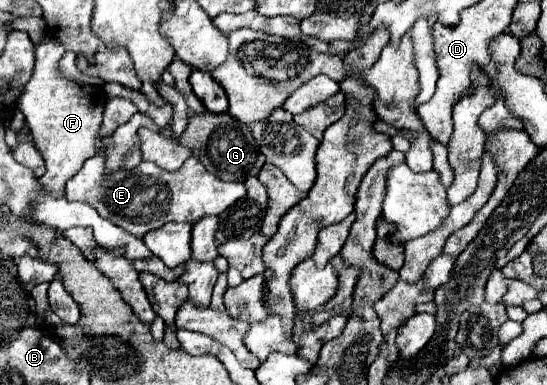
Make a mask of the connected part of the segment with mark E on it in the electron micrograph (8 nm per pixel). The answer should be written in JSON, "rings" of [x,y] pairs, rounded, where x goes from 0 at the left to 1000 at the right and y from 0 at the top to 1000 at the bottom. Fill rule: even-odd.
{"rings":[[[192,395],[163,410],[152,436],[122,473],[122,519],[144,519],[166,530],[185,561],[207,582],[261,613],[272,597],[294,592],[302,577],[342,577],[353,582],[371,561],[404,556],[426,525],[448,509],[441,473],[408,473],[356,410],[342,410],[324,447],[305,447],[276,421],[258,421],[247,442],[214,442],[192,452]]]}

